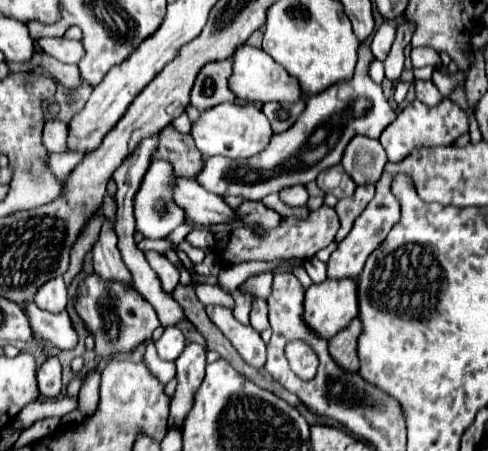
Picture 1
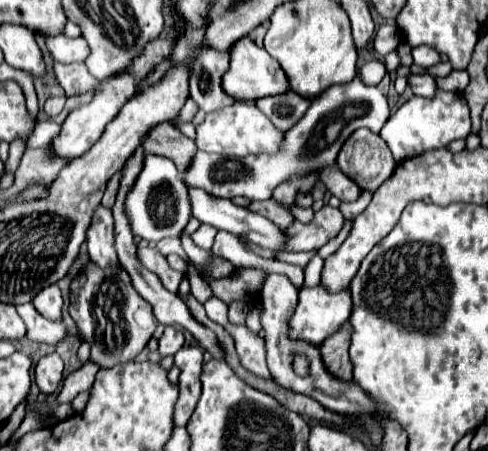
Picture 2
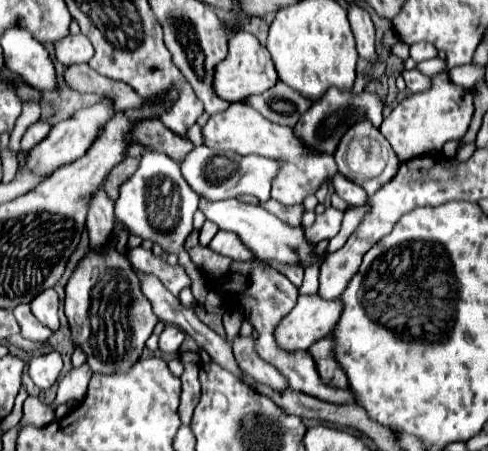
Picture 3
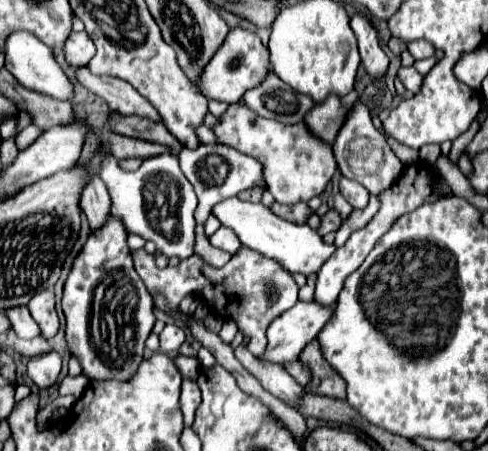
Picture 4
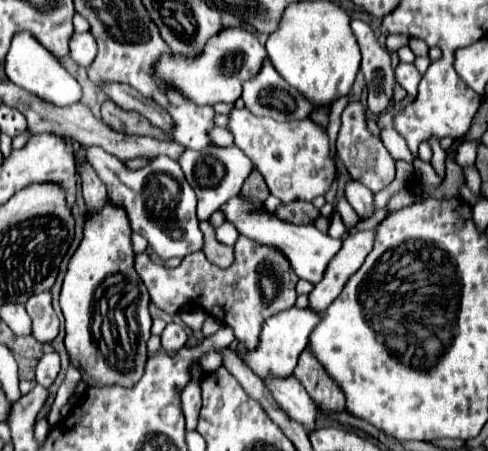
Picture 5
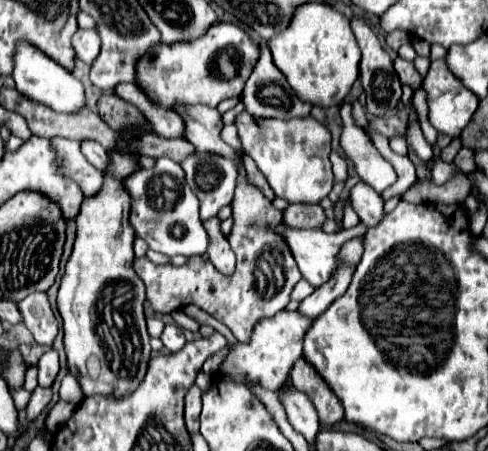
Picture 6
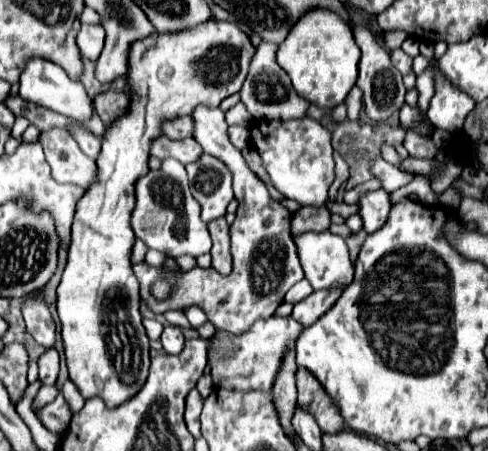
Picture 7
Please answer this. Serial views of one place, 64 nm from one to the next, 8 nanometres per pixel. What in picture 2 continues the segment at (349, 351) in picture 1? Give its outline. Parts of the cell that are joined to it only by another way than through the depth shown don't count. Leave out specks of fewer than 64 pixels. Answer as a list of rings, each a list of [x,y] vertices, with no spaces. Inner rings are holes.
[[[344,324],[340,328],[340,332],[328,336],[320,344],[320,352],[322,352],[326,368],[334,376],[338,376],[342,380],[352,378],[352,362],[350,362],[350,356],[348,356],[348,340],[350,340],[350,336],[352,336],[352,326]]]

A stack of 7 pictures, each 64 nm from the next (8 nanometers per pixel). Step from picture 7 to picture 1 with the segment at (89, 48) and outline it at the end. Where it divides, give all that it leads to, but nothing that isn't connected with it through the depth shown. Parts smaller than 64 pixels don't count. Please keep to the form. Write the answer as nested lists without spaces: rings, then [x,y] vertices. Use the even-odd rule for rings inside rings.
[[[40,38],[38,46],[48,56],[54,56],[56,60],[64,64],[78,64],[80,58],[84,56],[82,44],[76,40],[68,40],[68,38]]]

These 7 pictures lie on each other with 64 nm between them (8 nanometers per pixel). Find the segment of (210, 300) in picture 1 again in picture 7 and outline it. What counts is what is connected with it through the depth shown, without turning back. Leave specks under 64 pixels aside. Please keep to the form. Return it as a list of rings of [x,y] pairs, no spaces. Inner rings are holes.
[[[76,128],[76,132],[74,132],[72,136],[78,140],[78,144],[80,144],[80,148],[82,148],[82,152],[84,152],[86,156],[90,156],[92,160],[98,158],[100,140],[98,140],[96,136],[92,136],[92,132],[88,132],[88,130],[84,130],[84,128]],[[164,160],[160,170],[150,170],[136,182],[136,208],[132,212],[132,230],[148,248],[178,258],[190,254],[198,258],[210,252],[212,242],[206,224],[200,218],[200,204],[188,188],[184,164]]]

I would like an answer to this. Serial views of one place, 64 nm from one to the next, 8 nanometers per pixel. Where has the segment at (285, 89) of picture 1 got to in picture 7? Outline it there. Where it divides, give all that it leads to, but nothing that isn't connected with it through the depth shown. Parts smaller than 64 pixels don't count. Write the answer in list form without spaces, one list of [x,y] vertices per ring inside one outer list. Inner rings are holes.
[[[208,20],[196,28],[172,34],[154,34],[132,44],[128,84],[132,84],[132,108],[126,116],[108,126],[98,156],[98,182],[80,198],[74,224],[68,262],[58,286],[58,316],[62,322],[62,340],[70,380],[80,388],[84,398],[100,396],[106,406],[118,406],[138,394],[148,378],[150,344],[140,316],[140,284],[132,272],[130,254],[134,246],[134,230],[130,228],[130,212],[134,210],[134,182],[144,176],[148,168],[148,146],[160,136],[160,124],[184,114],[192,114],[198,104],[218,106],[224,98],[240,92],[248,66],[254,56],[254,46],[244,30],[232,22]]]

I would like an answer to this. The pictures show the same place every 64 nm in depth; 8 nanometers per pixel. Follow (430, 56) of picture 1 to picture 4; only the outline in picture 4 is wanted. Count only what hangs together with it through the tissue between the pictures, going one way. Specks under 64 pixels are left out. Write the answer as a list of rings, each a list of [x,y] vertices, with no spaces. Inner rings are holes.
[[[416,40],[416,42],[408,44],[408,52],[414,56],[414,60],[422,60],[422,58],[434,56],[436,48],[432,44],[428,44],[426,40]]]

